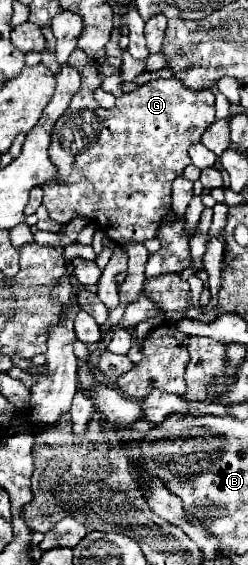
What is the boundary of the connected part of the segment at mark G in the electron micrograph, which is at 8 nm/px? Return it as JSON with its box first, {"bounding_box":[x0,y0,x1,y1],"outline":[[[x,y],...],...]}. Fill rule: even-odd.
{"bounding_box":[43,49,215,247],"outline":[[[80,49],[70,55],[67,65],[85,76],[79,91],[73,95],[67,111],[57,119],[49,159],[57,167],[57,177],[43,185],[43,205],[49,217],[61,225],[71,221],[71,215],[89,217],[113,243],[125,247],[127,243],[145,243],[155,237],[161,217],[171,209],[171,183],[191,163],[187,149],[201,139],[201,133],[215,121],[215,95],[211,91],[189,93],[181,87],[181,81],[157,79],[125,93],[117,99],[117,107],[101,109],[93,99],[93,89],[101,85],[98,76],[99,64]]]}

